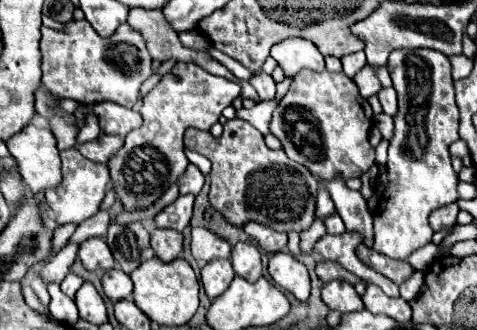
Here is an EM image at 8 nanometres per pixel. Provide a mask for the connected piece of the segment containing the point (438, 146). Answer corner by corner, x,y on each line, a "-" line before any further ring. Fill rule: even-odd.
412,49
410,53
392,51
388,59
388,69
394,81
394,89
398,93
398,113
394,115
394,135
388,147
388,187
382,193
380,205
374,213
374,249
394,259
406,259
412,251
430,243
434,233
428,225
430,213
458,199
458,175
450,165
448,153
448,145
458,139
458,107
454,103
452,67
444,53
432,49

